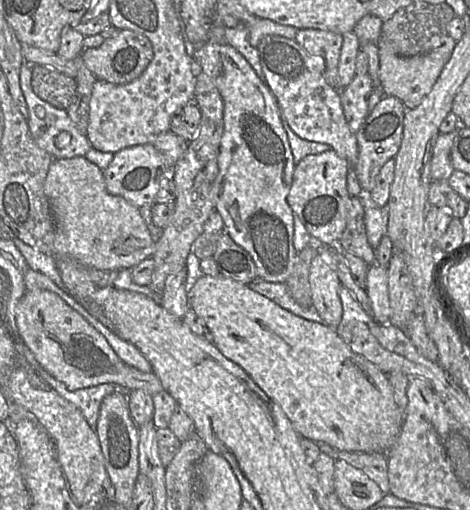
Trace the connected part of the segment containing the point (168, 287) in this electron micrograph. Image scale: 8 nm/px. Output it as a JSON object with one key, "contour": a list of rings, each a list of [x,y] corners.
{"contour":[[[186,268],[170,276],[160,297],[162,307],[180,319],[191,309],[188,297],[190,290],[186,287],[186,279]]]}

